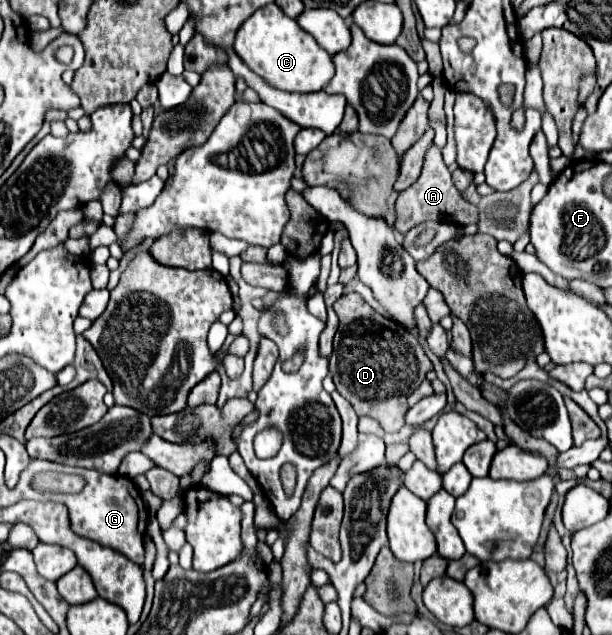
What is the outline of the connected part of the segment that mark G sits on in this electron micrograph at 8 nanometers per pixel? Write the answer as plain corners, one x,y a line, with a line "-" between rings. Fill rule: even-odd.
30,460
30,464
22,470
22,476
16,484
16,490
22,494
22,498
34,498
34,500
50,500
50,502
62,502
68,508
70,528
88,540
94,540
102,546
108,546
120,554
124,554
134,564
144,564
144,532
146,532
146,512
142,512
142,500
138,490
128,478
122,476
110,476
102,474
98,470
88,468
74,468
74,466
62,466
58,462
46,462
46,460
-
54,470
54,472
66,472
66,474
80,474
86,480
86,486
78,494
40,494
30,488
30,480
36,472

